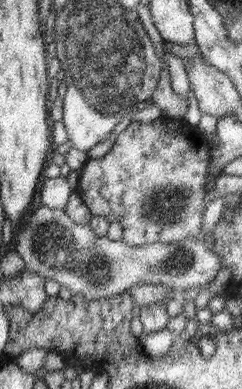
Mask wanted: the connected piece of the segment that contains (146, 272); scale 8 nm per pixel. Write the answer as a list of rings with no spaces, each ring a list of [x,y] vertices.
[[[40,206],[28,221],[20,225],[16,237],[16,251],[22,257],[25,269],[44,276],[46,281],[58,281],[62,288],[68,288],[72,295],[82,295],[84,299],[106,299],[128,292],[130,287],[142,284],[163,284],[174,290],[184,291],[208,285],[214,276],[224,269],[220,255],[210,251],[200,239],[184,238],[180,243],[156,242],[149,246],[130,246],[126,242],[113,241],[107,236],[94,234],[90,224],[74,222],[63,209],[52,209]]]

